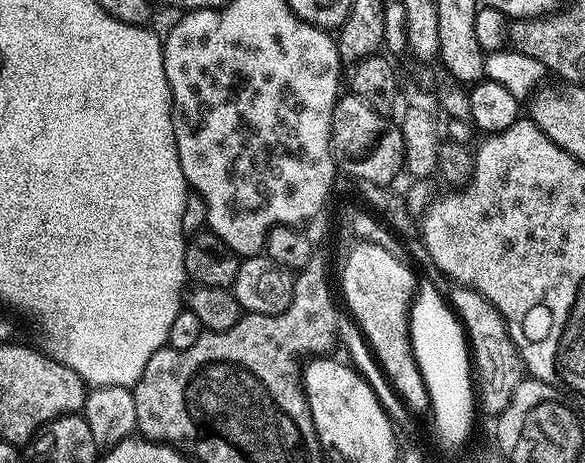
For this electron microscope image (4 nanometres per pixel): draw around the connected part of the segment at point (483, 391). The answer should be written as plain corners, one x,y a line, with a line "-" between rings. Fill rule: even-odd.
460,285
452,288
451,306
468,336
472,366
475,368
475,391
479,396
480,410
496,417
507,409
515,389
523,378
523,364
517,346
509,336
509,324
477,291

